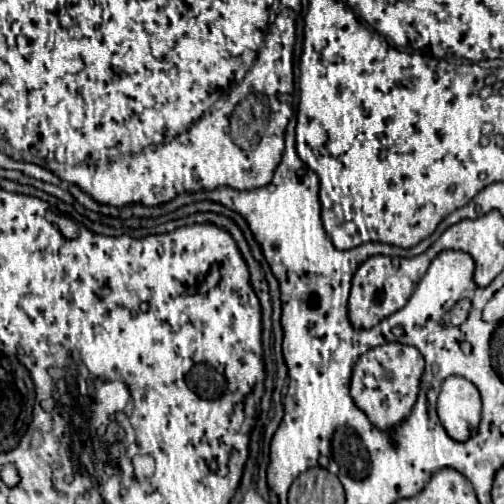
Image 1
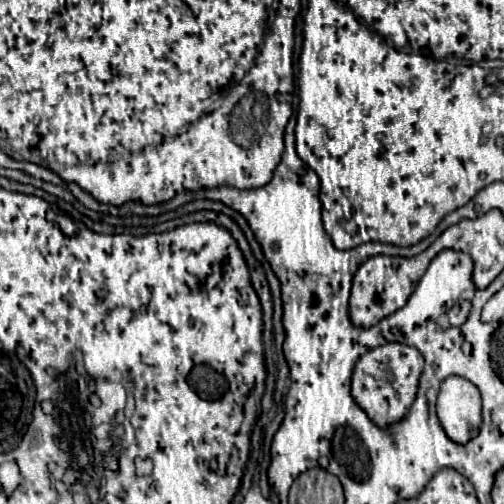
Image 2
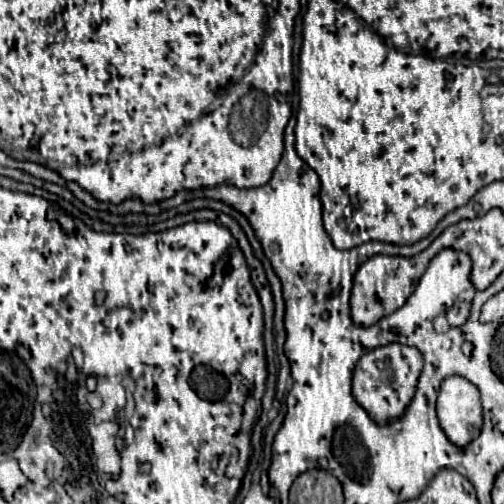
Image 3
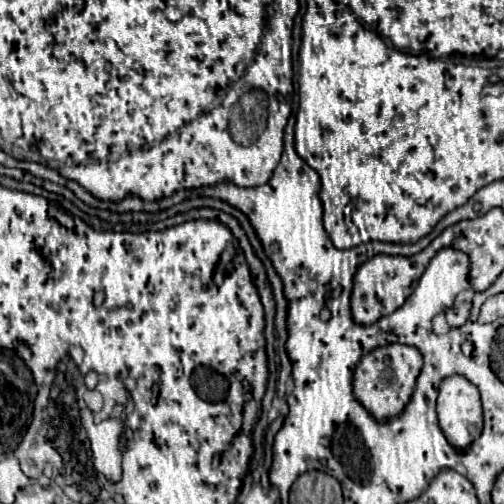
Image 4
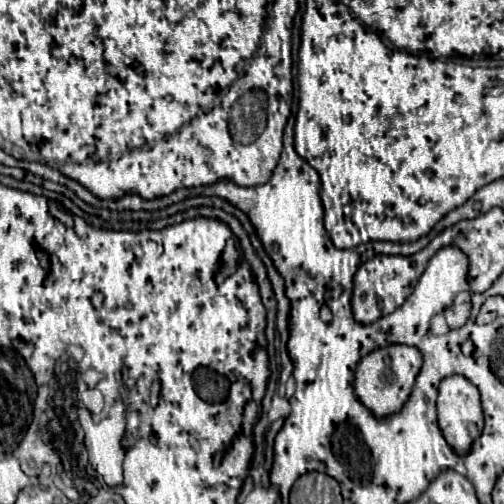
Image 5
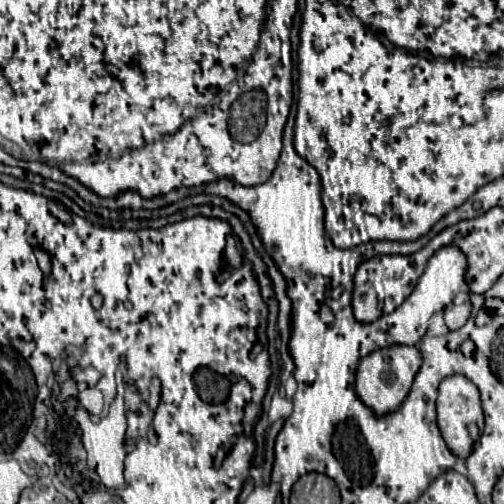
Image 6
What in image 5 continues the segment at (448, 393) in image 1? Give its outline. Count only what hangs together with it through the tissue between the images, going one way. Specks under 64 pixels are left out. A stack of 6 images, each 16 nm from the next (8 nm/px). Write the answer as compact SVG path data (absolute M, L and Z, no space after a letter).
M460 374L444 378L440 382L440 388L438 388L436 410L438 410L438 426L442 430L444 440L448 442L448 446L452 446L452 450L458 456L466 456L470 452L472 442L480 436L482 426L484 426L484 416L482 416L478 388L468 378L460 376Z

